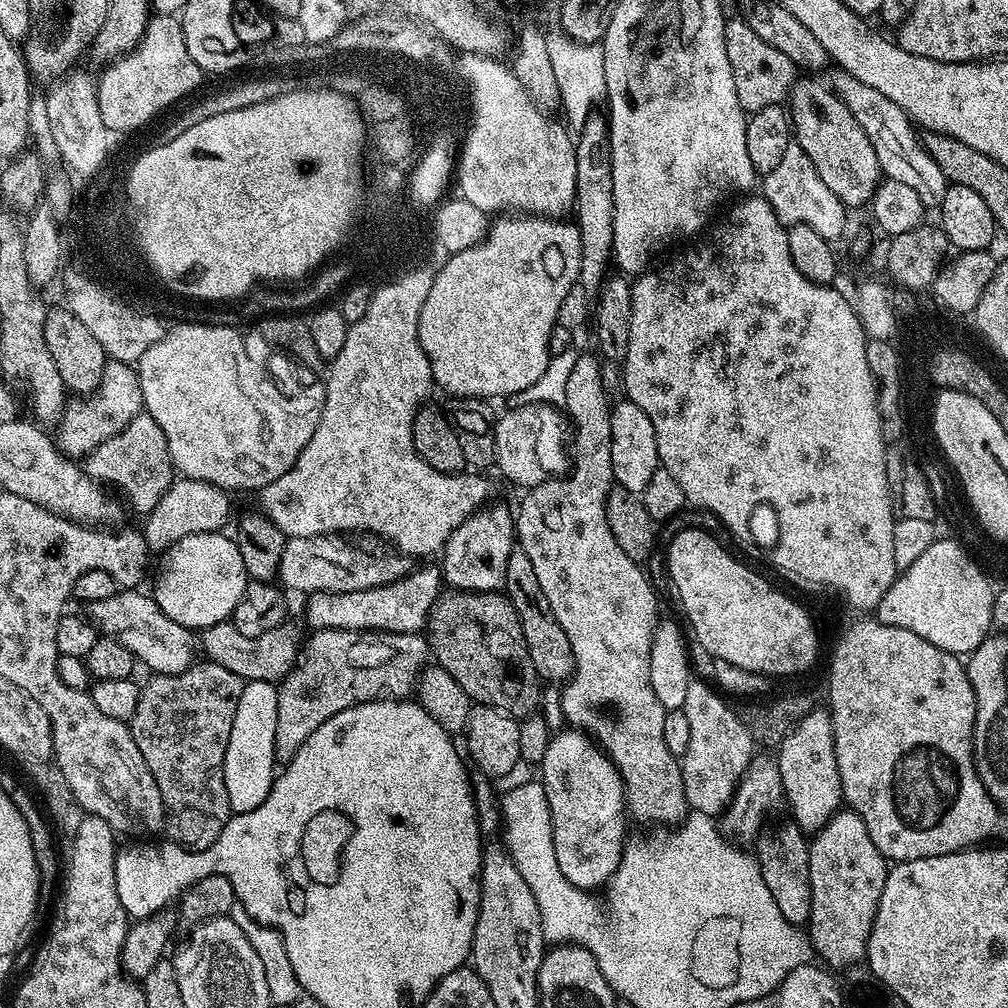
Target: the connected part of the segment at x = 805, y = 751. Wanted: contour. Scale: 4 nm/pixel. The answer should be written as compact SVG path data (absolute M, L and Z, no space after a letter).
M813 707L810 714L806 714L806 718L802 718L802 722L798 722L798 726L794 726L794 730L790 735L778 746L778 755L776 765L780 770L780 781L784 787L783 797L786 802L792 806L792 816L796 819L796 824L802 831L807 834L815 834L822 830L822 826L826 826L826 822L830 822L832 815L841 811L842 801L844 799L844 791L842 790L842 782L838 774L838 758L834 750L834 726L832 725L832 713L827 707Z

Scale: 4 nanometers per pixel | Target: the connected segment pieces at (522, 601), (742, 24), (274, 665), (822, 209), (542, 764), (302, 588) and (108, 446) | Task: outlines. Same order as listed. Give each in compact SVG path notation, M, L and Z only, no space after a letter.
M514 550L510 554L510 562L506 562L506 582L502 592L514 606L518 614L518 622L522 622L526 650L530 650L530 662L534 662L534 670L541 681L567 682L576 665L574 650L570 650L570 638L566 638L566 630L558 626L558 618L554 618L554 610L550 610L550 601L546 599L546 594L534 575L534 565L531 564L530 558L526 558L524 552Z
M744 18L729 19L725 23L724 41L726 42L726 58L730 58L730 70L734 74L734 90L738 90L738 102L744 107L745 113L751 114L775 104L783 105L789 99L792 86L798 79L798 69L790 62L790 58L786 58L786 54L782 54L782 50L774 50L774 46L762 42L762 38L754 34L754 30Z
M292 618L285 619L284 623L258 638L242 634L242 630L235 628L228 620L223 620L203 629L199 633L198 644L203 651L204 648L208 651L207 659L211 663L226 666L230 674L238 674L246 682L261 680L276 684L288 676L296 665L296 655L302 647L302 635Z
M796 143L786 146L786 154L782 154L782 162L774 166L774 170L763 173L762 195L770 202L774 214L786 226L794 224L805 224L818 230L822 238L829 242L836 242L836 239L844 232L844 215L846 209L844 203L826 187L826 182L818 178L818 170L814 170L814 162L806 158L806 150Z
M579 730L558 731L551 737L546 747L545 758L539 762L539 783L544 785L544 797L548 799L552 815L552 837L554 838L554 858L558 858L558 870L574 886L585 890L603 889L618 870L624 857L624 783L614 762L600 749L592 737Z
M335 535L285 539L280 555L279 583L285 589L293 588L296 592L304 592L303 594L353 592L393 584L413 571L413 561L403 554L371 556L370 553L363 552L360 548L351 548L340 540L343 539Z
M145 412L136 415L114 438L107 439L89 452L82 467L97 483L112 484L124 492L129 504L142 516L152 512L176 478L165 434L154 418Z

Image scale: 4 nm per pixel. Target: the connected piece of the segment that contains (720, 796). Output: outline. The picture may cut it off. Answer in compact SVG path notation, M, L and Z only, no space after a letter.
M692 678L687 687L682 711L690 722L690 746L682 758L684 789L689 809L716 818L723 813L744 771L754 759L754 741L748 727L740 721L740 713L711 684Z

